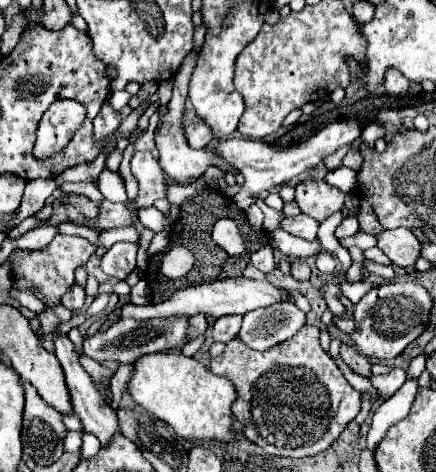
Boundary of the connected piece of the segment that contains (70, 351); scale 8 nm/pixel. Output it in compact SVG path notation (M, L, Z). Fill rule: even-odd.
M60 335L54 339L56 343L56 359L60 361L62 365L62 371L64 371L64 381L66 381L66 387L68 387L68 393L70 393L70 403L72 403L72 413L82 421L84 425L84 431L90 431L94 433L102 445L108 445L108 441L112 439L114 433L118 433L118 421L116 421L116 411L112 407L108 407L100 395L100 391L96 389L92 377L84 371L84 367L80 365L78 361L78 353L74 349L74 343L66 337L66 335Z

